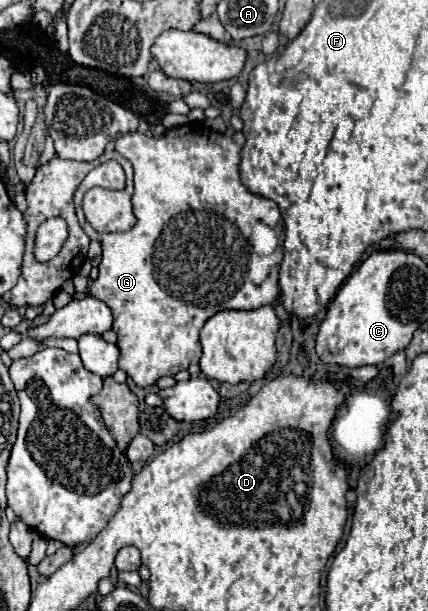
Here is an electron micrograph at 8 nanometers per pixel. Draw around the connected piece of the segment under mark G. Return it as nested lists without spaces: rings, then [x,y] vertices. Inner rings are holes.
[[[182,125],[182,127],[174,127],[170,131],[166,131],[164,137],[160,139],[154,139],[154,137],[146,137],[142,133],[126,133],[126,135],[120,135],[118,141],[116,141],[116,151],[120,151],[134,167],[134,197],[132,197],[132,203],[134,203],[134,215],[138,219],[138,223],[126,231],[126,233],[94,233],[92,225],[86,221],[84,213],[82,213],[82,197],[86,193],[86,185],[82,181],[82,185],[76,189],[76,195],[74,195],[74,203],[76,203],[76,215],[80,219],[80,225],[82,229],[88,233],[90,239],[100,239],[102,241],[102,261],[100,261],[100,273],[98,273],[98,279],[92,281],[88,293],[94,295],[96,299],[104,301],[112,313],[114,313],[114,325],[112,329],[116,331],[118,335],[118,349],[120,349],[120,361],[118,361],[118,367],[122,371],[126,371],[128,377],[132,377],[132,381],[142,387],[142,389],[148,389],[148,387],[154,387],[156,381],[160,377],[166,377],[166,375],[176,375],[178,371],[182,369],[188,369],[190,363],[198,363],[200,355],[202,355],[202,347],[198,343],[198,335],[200,335],[200,329],[202,325],[218,311],[222,309],[258,309],[262,305],[268,305],[268,303],[274,303],[276,297],[280,295],[280,287],[278,287],[278,267],[280,267],[280,261],[282,261],[282,247],[276,249],[274,255],[270,257],[260,257],[256,255],[254,251],[250,253],[250,245],[248,245],[248,237],[250,237],[250,225],[254,223],[266,223],[270,227],[276,227],[278,225],[278,233],[284,231],[284,221],[282,221],[282,215],[280,215],[280,209],[278,205],[272,201],[272,199],[266,199],[266,197],[260,197],[256,193],[250,193],[248,187],[240,181],[240,151],[244,147],[244,135],[242,133],[234,133],[234,137],[224,137],[220,133],[214,133],[210,131],[210,127],[206,125]],[[230,215],[254,215],[252,221],[248,219],[246,223],[240,223],[240,219],[232,219],[234,225],[248,225],[248,229],[234,229],[232,227],[232,235],[230,235]],[[230,241],[232,241],[232,267],[234,267],[234,273],[236,273],[236,279],[238,281],[230,281]]]

